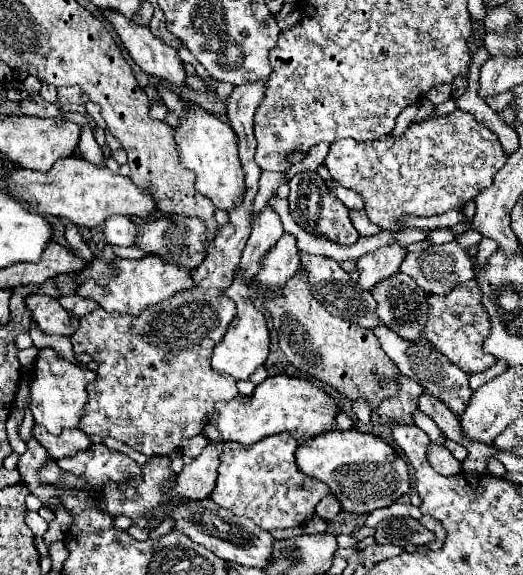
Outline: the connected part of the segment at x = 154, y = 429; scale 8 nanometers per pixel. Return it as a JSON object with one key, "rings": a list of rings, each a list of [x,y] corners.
{"rings":[[[252,81],[248,85],[238,85],[228,97],[228,117],[230,125],[238,135],[238,147],[240,147],[240,161],[246,173],[246,195],[238,209],[230,211],[230,223],[226,227],[220,227],[216,237],[210,241],[206,249],[206,259],[198,269],[194,269],[194,287],[176,293],[174,297],[156,303],[148,307],[142,315],[120,315],[120,313],[108,313],[102,307],[94,309],[92,313],[84,315],[80,319],[80,327],[76,329],[74,337],[70,337],[74,345],[74,353],[88,353],[98,363],[98,377],[86,387],[88,391],[88,403],[84,405],[84,415],[80,419],[80,429],[86,435],[100,435],[100,437],[114,437],[130,445],[132,449],[144,453],[144,455],[166,455],[174,453],[184,437],[194,437],[202,431],[206,417],[212,413],[214,405],[218,401],[230,401],[238,395],[236,379],[228,375],[220,375],[210,367],[210,355],[214,345],[224,337],[226,327],[230,325],[236,305],[234,301],[224,293],[224,289],[232,283],[242,249],[246,245],[246,239],[250,235],[250,209],[252,199],[258,191],[258,177],[262,169],[254,161],[254,149],[256,139],[252,133],[254,127],[254,113],[256,105],[260,105],[260,97],[266,93],[266,81]]]}

